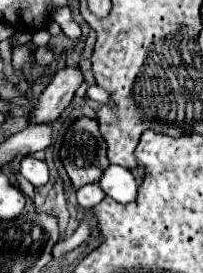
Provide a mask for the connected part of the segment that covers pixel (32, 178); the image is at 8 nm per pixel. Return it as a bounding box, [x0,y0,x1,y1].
[20,155,48,187]

